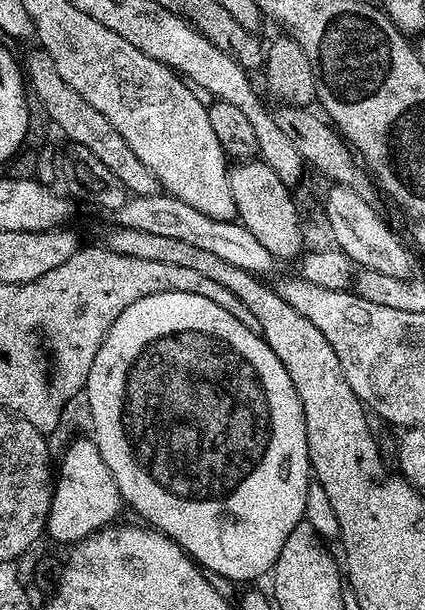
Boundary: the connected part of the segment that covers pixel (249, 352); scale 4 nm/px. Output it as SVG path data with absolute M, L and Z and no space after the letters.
M155 293L151 297L143 297L135 301L135 305L127 305L127 309L115 317L115 325L111 325L103 345L99 345L99 353L95 353L83 395L89 398L89 415L93 418L91 438L99 449L99 457L103 457L107 469L111 469L111 477L115 477L122 500L128 506L130 503L145 518L142 520L148 526L174 539L194 563L214 576L257 579L272 572L279 553L283 553L283 541L287 541L287 537L291 537L291 529L306 518L305 502L309 499L311 468L303 405L295 385L291 385L291 377L287 377L287 369L261 335L251 333L251 329L247 329L243 321L231 317L223 305L215 305L215 301L207 301L207 297L199 297L195 293Z

